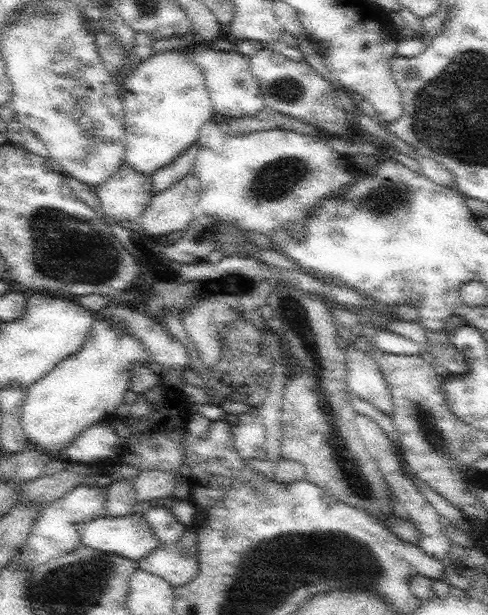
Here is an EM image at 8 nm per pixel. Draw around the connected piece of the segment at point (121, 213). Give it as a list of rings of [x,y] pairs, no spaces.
[[[123,162],[119,170],[108,181],[92,188],[92,190],[99,199],[98,211],[100,215],[112,216],[119,224],[121,222],[131,222],[135,219],[139,220],[154,196],[151,176],[145,176],[145,174],[137,172],[127,162]]]

